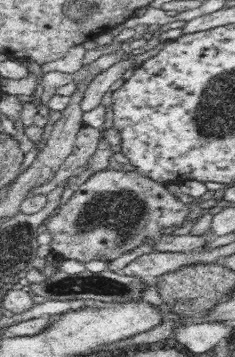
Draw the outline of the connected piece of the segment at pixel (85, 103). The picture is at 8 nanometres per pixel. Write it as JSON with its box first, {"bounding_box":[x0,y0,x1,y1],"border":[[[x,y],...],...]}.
{"bounding_box":[80,57,133,112],"border":[[[123,57],[122,60],[113,64],[108,70],[95,76],[90,81],[88,88],[82,92],[83,97],[80,100],[82,112],[88,112],[100,105],[102,97],[110,91],[112,83],[120,79],[122,74],[130,68],[133,68],[132,61],[129,58]]]}

